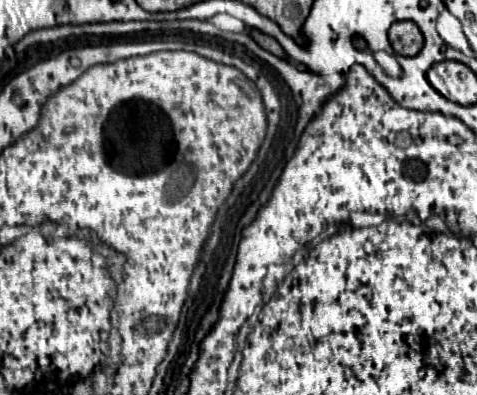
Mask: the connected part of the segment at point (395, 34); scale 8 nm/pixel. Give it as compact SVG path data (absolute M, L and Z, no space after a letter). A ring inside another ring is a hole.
M403 20L389 28L389 42L397 54L415 56L423 48L423 34L415 22Z

